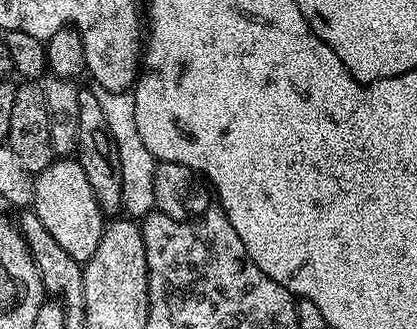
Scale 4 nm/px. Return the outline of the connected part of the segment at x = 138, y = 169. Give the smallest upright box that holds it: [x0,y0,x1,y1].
[93,86,158,217]

